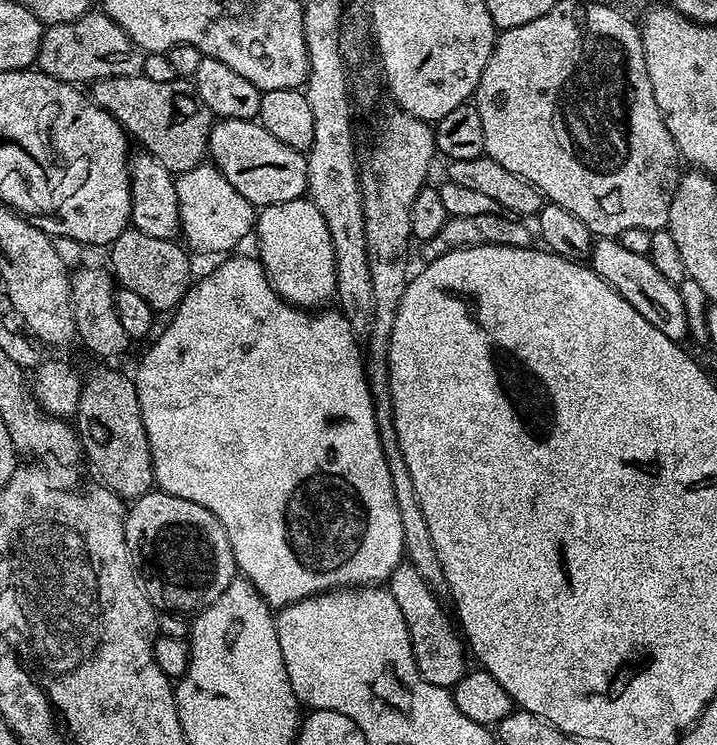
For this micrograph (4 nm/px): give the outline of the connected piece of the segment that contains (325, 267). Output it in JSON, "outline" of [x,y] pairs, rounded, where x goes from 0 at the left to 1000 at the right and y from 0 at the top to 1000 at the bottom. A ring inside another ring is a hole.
{"outline":[[[428,266],[378,274],[361,281],[354,302],[354,317],[363,321],[360,348],[368,364],[377,372],[378,385],[403,408],[431,416],[445,415],[469,396],[469,342],[466,325],[460,325],[460,309],[455,309],[455,293],[444,287],[444,277],[438,277]]]}

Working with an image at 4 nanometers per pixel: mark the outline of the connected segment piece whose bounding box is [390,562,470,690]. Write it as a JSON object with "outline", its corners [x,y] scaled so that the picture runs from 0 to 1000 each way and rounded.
{"outline":[[[559,754],[550,765],[544,793],[550,808],[555,808],[555,819],[561,819],[561,830],[566,830],[566,840],[575,858],[575,875],[580,881],[580,893],[589,910],[594,910],[594,915],[605,921],[616,921],[626,926],[635,923],[649,902],[654,901],[654,882],[650,879],[649,860],[626,817],[623,821],[614,812],[615,801],[603,793],[589,770],[569,754]]]}

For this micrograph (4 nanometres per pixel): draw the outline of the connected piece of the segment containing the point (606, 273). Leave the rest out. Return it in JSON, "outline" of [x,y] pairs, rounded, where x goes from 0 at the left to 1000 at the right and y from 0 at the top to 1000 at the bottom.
{"outline":[[[837,319],[826,329],[823,358],[851,384],[856,384],[856,389],[862,389],[862,395],[868,395],[868,400],[873,400],[873,405],[879,405],[879,411],[884,411],[884,416],[907,432],[907,438],[923,443],[929,454],[953,458],[953,451],[960,446],[960,413],[954,409],[954,397],[944,381],[918,364],[918,357],[912,357],[904,342],[873,336],[863,321]]]}

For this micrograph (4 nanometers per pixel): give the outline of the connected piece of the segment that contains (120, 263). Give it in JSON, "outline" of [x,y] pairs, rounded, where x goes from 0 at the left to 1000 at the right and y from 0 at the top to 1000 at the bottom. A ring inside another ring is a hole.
{"outline":[[[180,305],[177,311],[170,313],[155,328],[153,338],[153,364],[160,380],[204,400],[206,409],[219,420],[238,420],[269,380],[271,369],[268,370],[268,354],[262,350],[264,340],[245,322],[209,319],[209,314],[198,314],[191,306]]]}

